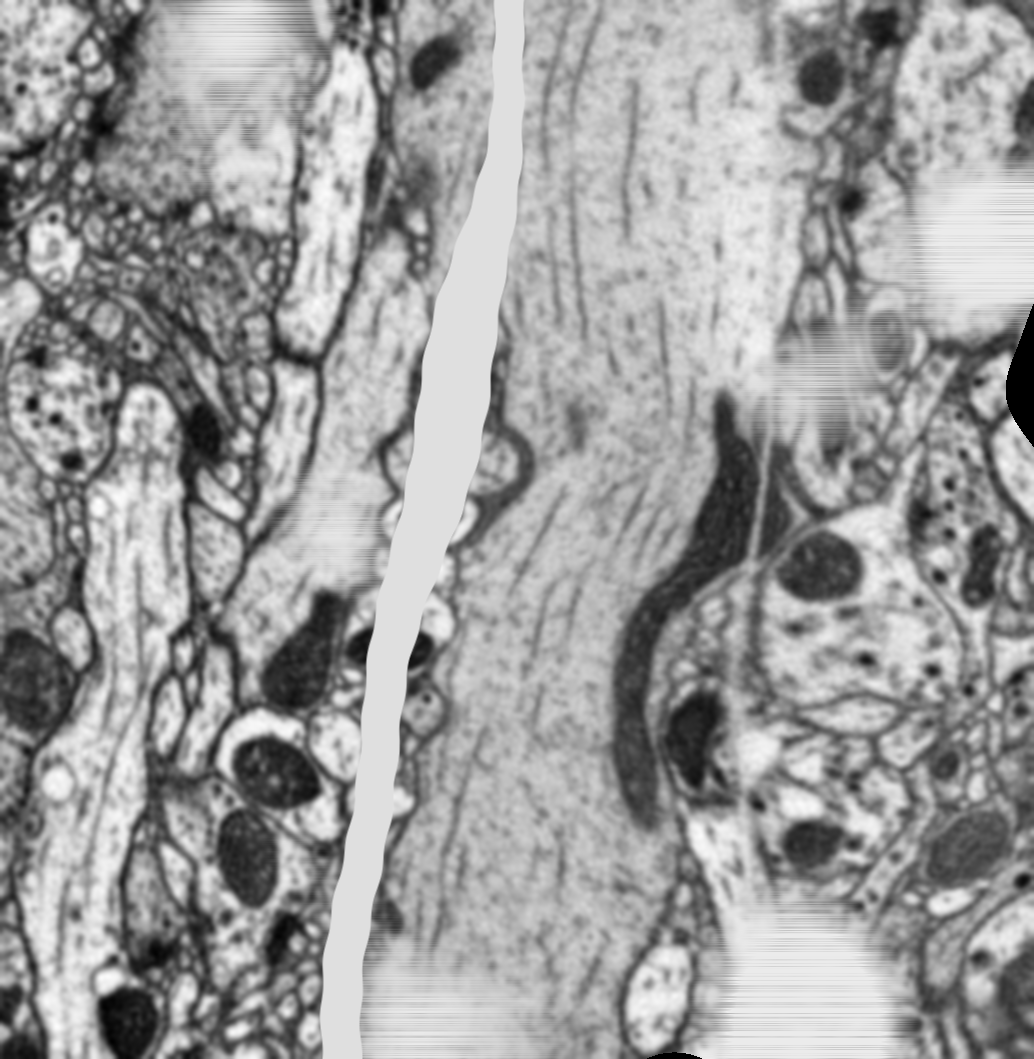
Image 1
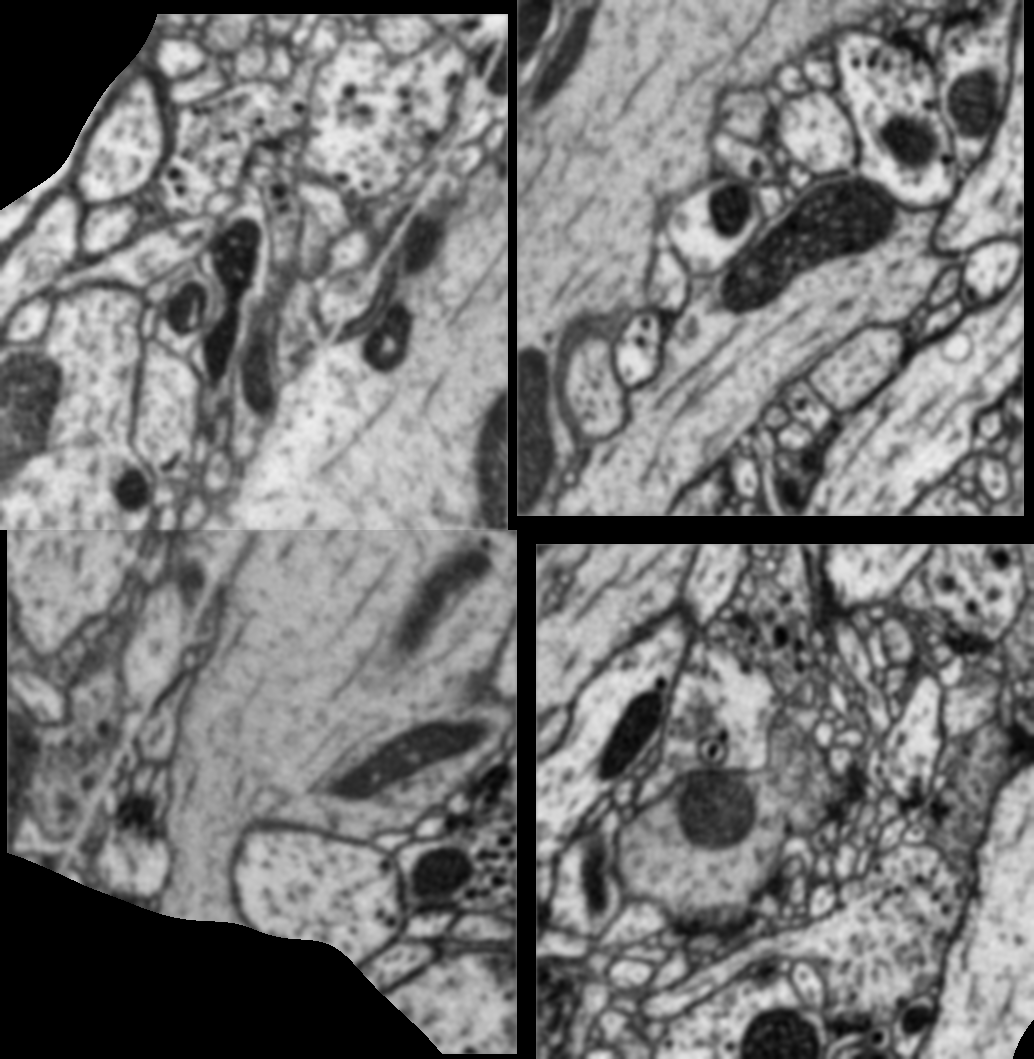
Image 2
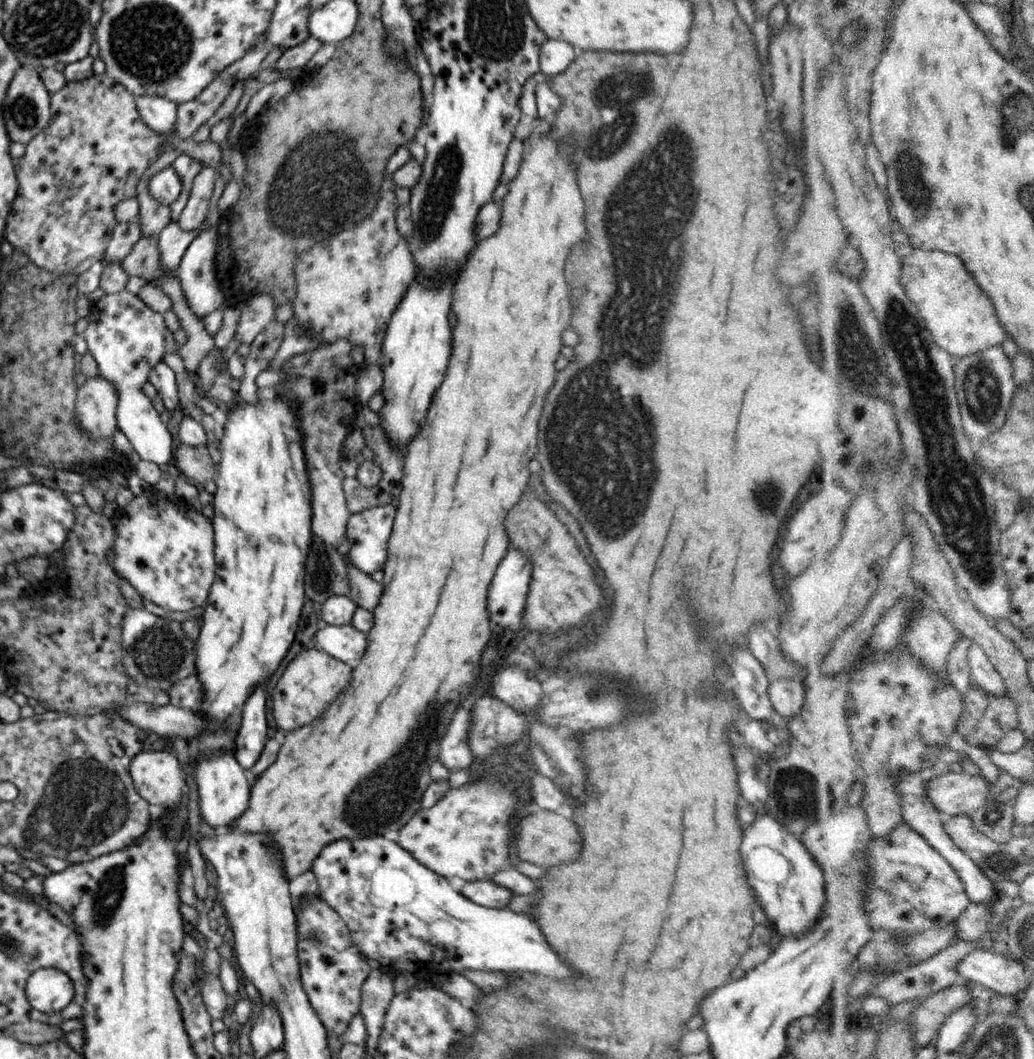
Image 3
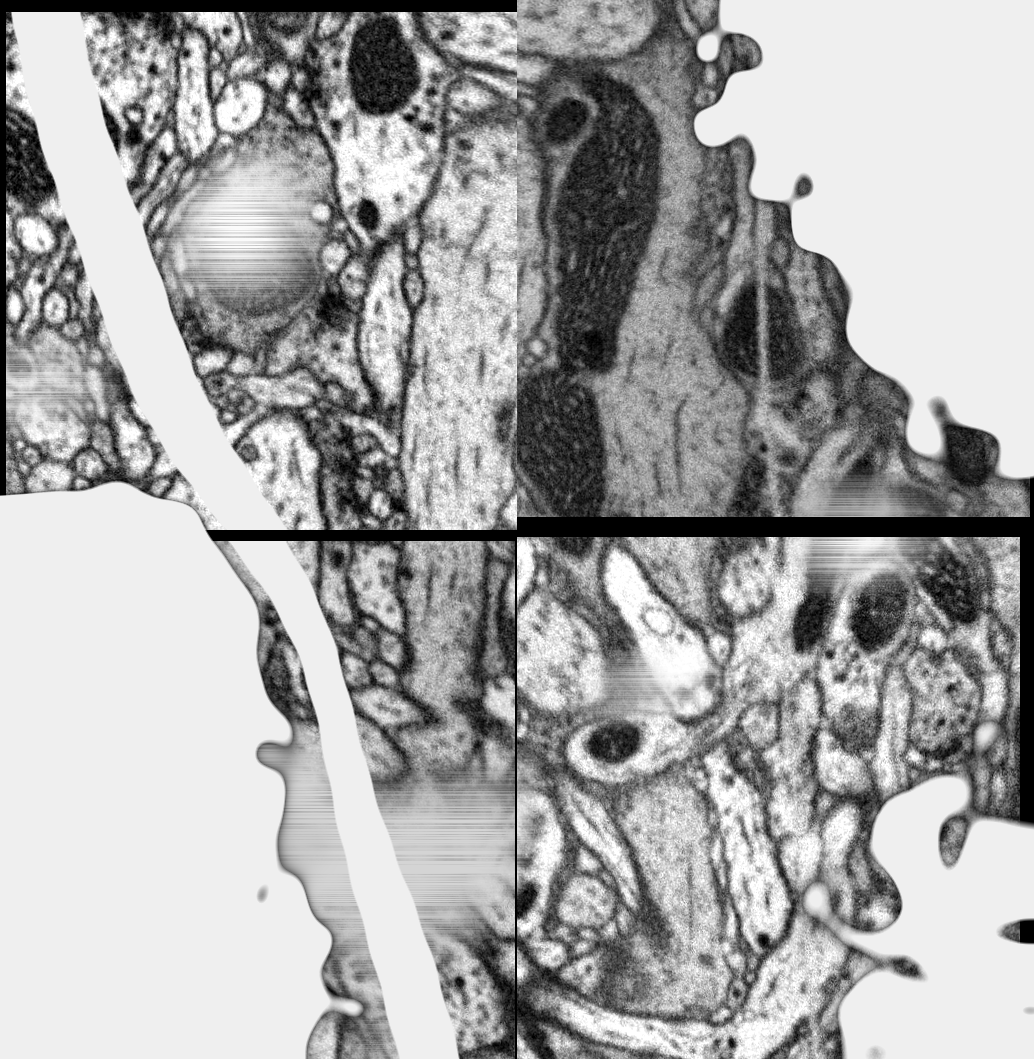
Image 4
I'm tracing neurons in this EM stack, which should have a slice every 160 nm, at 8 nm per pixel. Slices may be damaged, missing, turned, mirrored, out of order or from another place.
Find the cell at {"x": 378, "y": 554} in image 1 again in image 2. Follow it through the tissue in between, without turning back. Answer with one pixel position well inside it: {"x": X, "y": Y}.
{"x": 667, "y": 285}

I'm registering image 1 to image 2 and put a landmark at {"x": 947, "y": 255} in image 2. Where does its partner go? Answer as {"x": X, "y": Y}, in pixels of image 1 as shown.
{"x": 205, "y": 688}

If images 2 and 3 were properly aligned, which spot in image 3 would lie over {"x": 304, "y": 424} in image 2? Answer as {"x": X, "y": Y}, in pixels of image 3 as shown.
{"x": 811, "y": 378}

